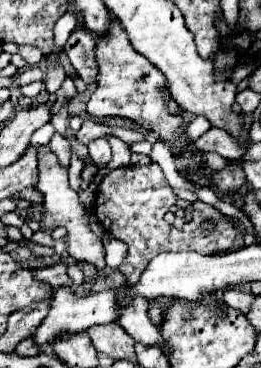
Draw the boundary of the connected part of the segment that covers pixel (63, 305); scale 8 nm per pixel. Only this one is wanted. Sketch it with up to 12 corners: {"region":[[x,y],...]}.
{"region":[[59,288],[47,320],[33,332],[39,348],[63,334],[117,322],[113,288],[77,298]]}

